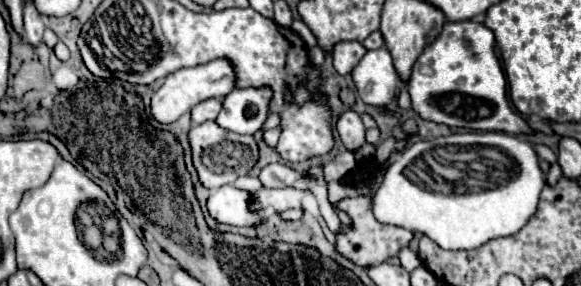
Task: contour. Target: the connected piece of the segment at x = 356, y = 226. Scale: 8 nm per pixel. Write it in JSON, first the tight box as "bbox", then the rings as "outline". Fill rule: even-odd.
{"bbox":[335,160,413,270],"outline":[[[387,160],[381,162],[379,166],[373,166],[373,162],[367,162],[365,168],[359,168],[361,172],[369,172],[373,170],[373,174],[369,174],[367,178],[367,184],[369,184],[369,192],[365,196],[353,196],[353,198],[343,198],[337,202],[337,210],[343,210],[349,218],[351,218],[351,224],[341,224],[341,230],[335,232],[335,250],[345,256],[347,260],[351,260],[353,264],[357,264],[359,268],[367,270],[371,266],[379,266],[379,264],[385,264],[389,258],[395,258],[399,256],[401,248],[405,248],[411,240],[413,240],[413,232],[407,230],[407,228],[401,228],[401,226],[391,226],[391,224],[381,224],[379,220],[375,220],[373,216],[373,196],[377,192],[377,188],[381,186],[383,182],[383,176],[385,176],[385,170],[387,170]]]}

